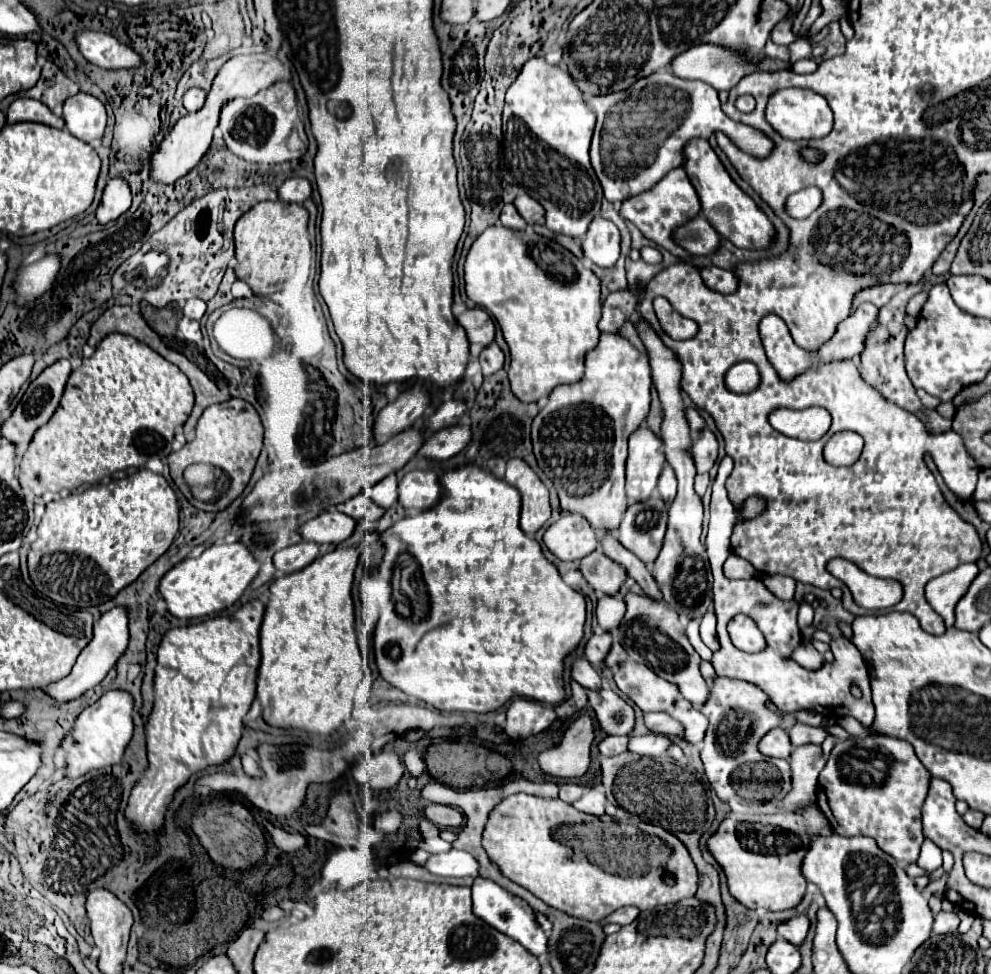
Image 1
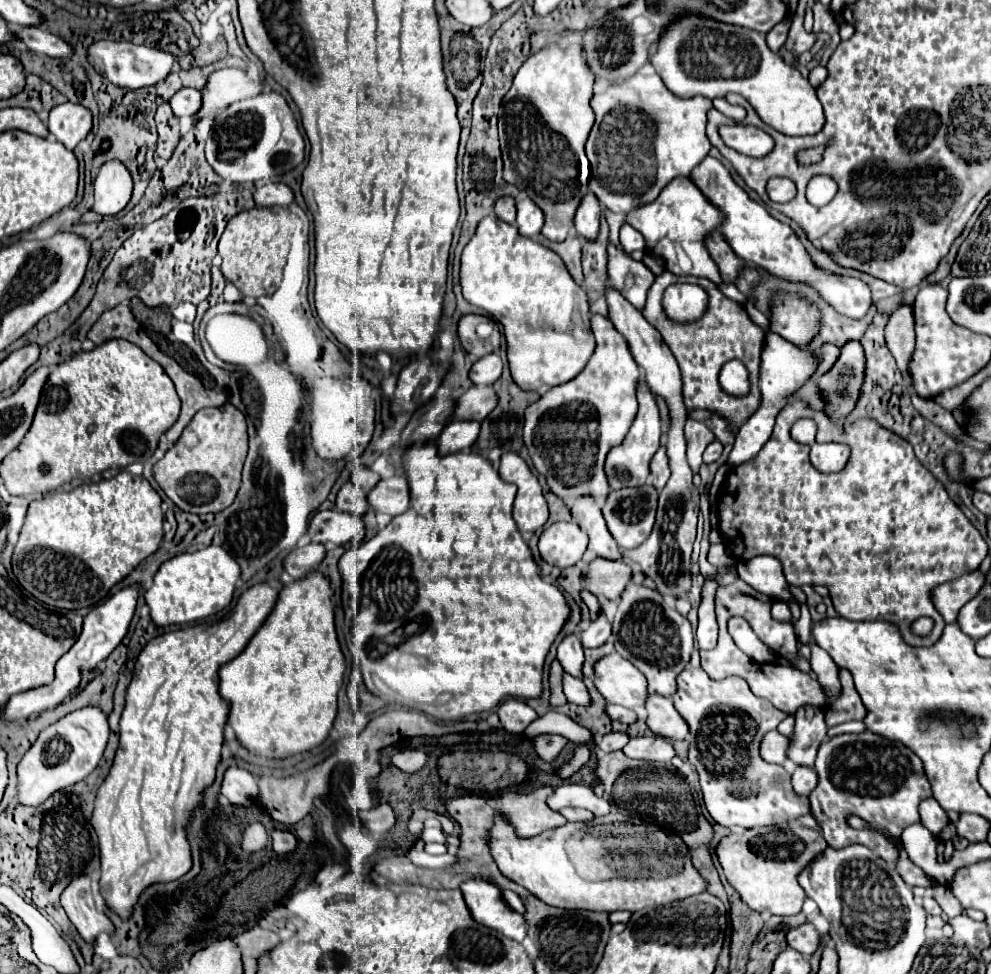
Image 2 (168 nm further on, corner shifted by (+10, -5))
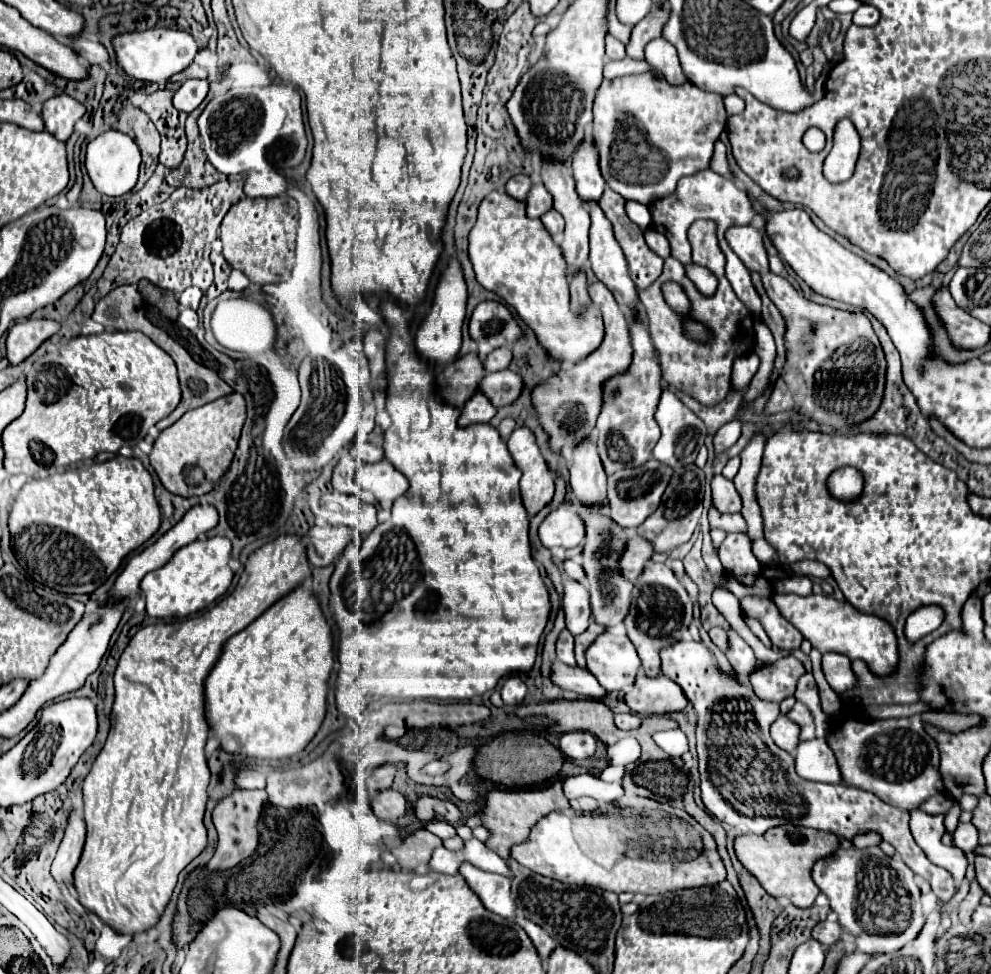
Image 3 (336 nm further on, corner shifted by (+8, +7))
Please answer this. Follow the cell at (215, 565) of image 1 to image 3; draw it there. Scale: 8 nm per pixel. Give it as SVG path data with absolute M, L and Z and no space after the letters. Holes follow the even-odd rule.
M208 537L194 541L174 553L174 557L160 569L144 575L140 589L146 597L146 613L156 619L164 617L188 617L202 611L218 597L222 597L232 583L230 561L232 543L226 537Z

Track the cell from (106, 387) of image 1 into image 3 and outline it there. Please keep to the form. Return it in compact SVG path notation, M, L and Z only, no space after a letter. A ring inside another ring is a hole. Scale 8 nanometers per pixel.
M94 333L70 339L56 351L34 361L26 373L28 399L24 413L2 431L4 469L36 477L40 469L56 471L82 459L94 459L100 451L118 453L122 445L134 447L146 437L148 429L170 415L180 403L180 383L176 363L144 333Z

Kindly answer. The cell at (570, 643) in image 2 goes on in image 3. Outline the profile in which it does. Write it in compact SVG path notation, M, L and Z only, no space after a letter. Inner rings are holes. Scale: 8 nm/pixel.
M566 577L564 579L564 611L566 611L566 627L572 635L580 635L586 631L592 611L590 611L590 597L588 589Z

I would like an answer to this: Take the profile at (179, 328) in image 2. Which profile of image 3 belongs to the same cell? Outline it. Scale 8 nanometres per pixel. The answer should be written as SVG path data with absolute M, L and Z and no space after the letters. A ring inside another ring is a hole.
M182 309L177 321L188 331L192 331L192 334L195 334L198 331L198 315L197 312L192 311L192 309Z

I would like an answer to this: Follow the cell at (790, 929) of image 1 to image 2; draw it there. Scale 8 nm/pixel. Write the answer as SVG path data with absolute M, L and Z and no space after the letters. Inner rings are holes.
M804 923L804 925L796 925L786 933L786 943L788 947L796 949L798 953L802 953L804 957L810 957L816 947L818 947L820 935L816 931L816 927L812 923Z

